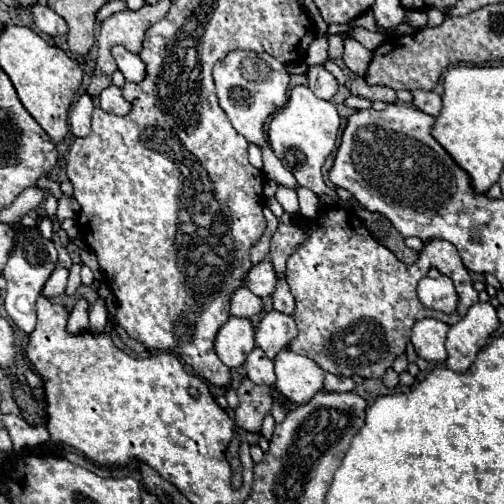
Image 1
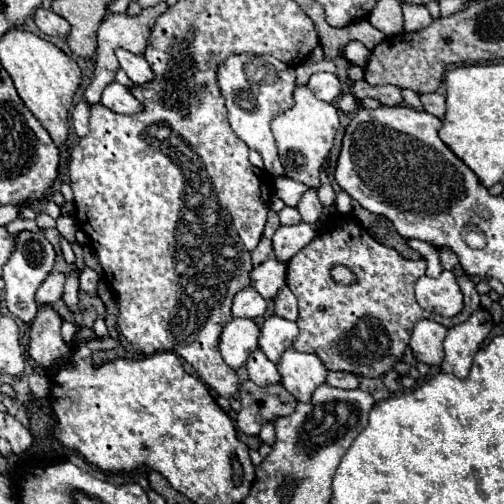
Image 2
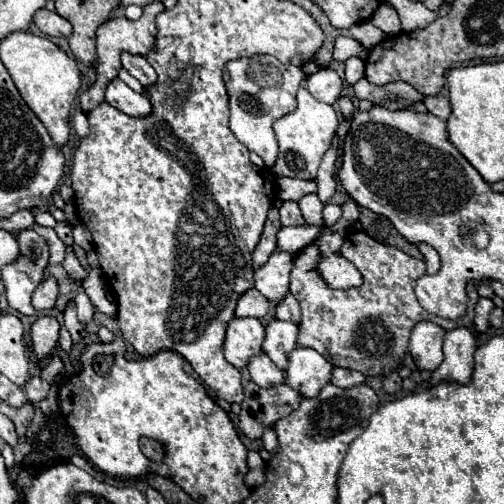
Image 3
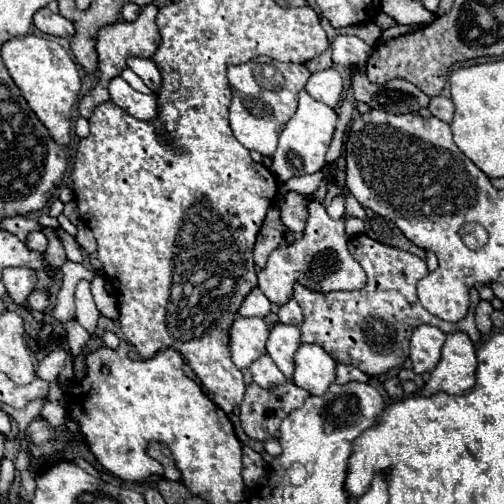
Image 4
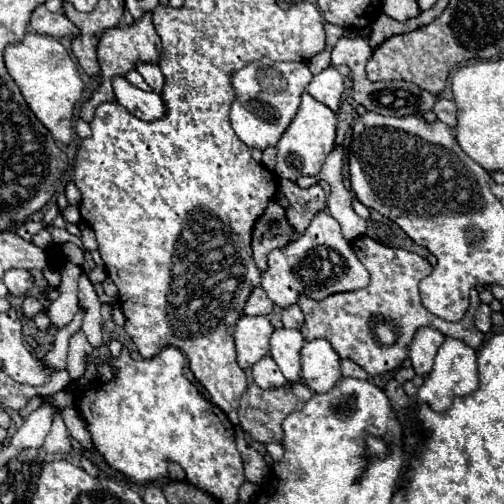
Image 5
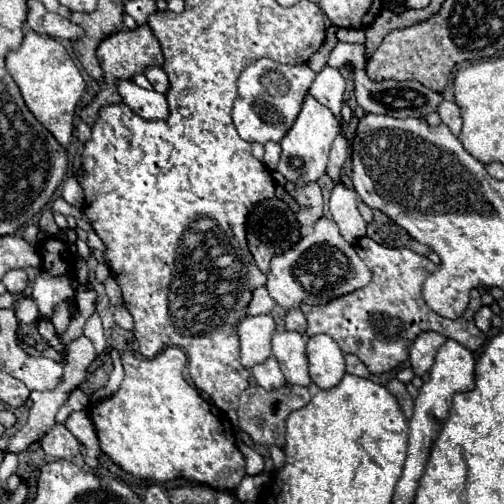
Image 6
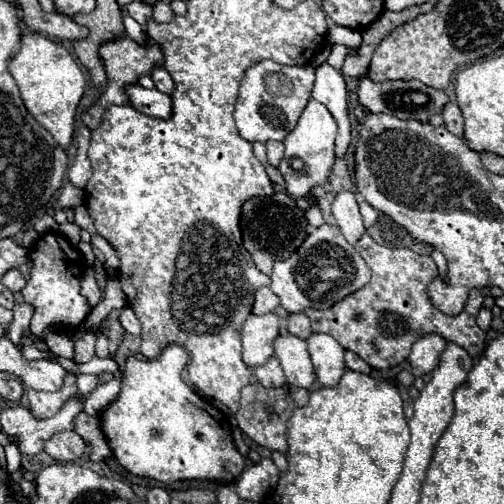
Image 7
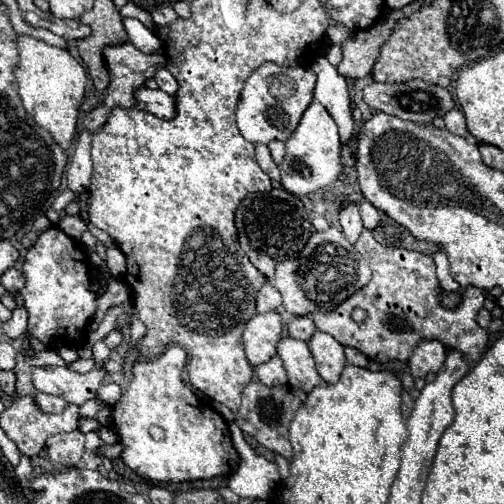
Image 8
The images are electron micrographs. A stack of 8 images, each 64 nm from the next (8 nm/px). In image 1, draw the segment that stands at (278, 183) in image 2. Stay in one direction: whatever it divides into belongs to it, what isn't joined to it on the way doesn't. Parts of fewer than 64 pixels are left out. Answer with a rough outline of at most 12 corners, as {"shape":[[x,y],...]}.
{"shape":[[278,186],[276,200],[288,214],[298,212],[296,190]]}

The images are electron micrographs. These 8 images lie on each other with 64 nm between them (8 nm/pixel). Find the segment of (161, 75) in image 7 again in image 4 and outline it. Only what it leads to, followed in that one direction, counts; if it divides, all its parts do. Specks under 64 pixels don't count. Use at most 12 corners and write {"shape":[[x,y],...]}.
{"shape":[[128,56],[128,68],[142,78],[142,82],[158,92],[160,72],[148,58]]}

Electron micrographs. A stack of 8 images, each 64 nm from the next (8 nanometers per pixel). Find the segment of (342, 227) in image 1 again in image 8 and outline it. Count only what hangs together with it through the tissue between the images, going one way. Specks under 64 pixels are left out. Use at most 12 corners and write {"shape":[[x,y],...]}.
{"shape":[[382,246],[354,248],[372,280],[318,330],[386,364],[424,338],[482,356],[484,306],[470,286],[456,310],[438,298],[430,256]]}

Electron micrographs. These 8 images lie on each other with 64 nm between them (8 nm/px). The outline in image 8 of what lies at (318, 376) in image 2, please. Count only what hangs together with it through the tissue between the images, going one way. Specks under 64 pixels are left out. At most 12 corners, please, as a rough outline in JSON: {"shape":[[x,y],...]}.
{"shape":[[330,334],[308,340],[320,378],[336,384],[346,366],[344,348]]}

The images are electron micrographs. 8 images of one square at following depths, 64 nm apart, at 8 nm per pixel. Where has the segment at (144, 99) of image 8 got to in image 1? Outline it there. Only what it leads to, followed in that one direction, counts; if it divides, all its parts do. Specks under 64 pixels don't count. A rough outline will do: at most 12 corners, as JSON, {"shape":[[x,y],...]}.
{"shape":[[116,86],[106,88],[98,96],[104,112],[124,116],[130,104]]}

